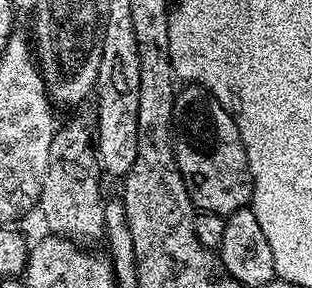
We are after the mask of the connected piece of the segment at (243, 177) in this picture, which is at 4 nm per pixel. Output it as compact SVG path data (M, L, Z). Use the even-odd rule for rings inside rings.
M184 85L176 93L173 104L171 147L196 211L217 212L226 216L250 203L253 176L234 113L219 102L222 101L203 87ZM180 120L185 124L181 124Z

